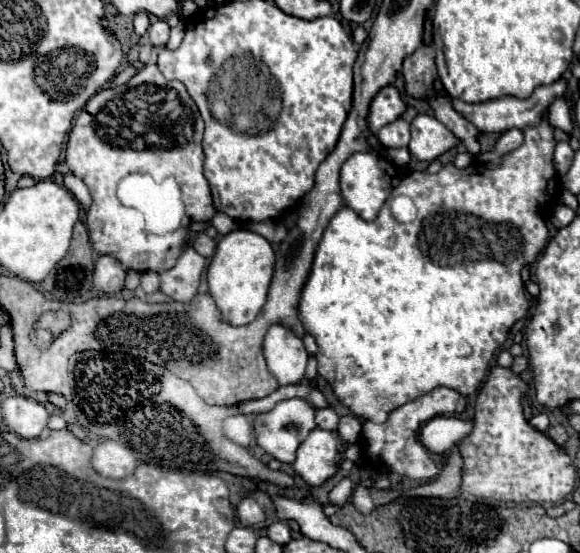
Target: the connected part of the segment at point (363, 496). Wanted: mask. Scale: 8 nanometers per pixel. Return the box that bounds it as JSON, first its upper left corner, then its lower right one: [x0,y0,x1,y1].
[351,485,373,515]

